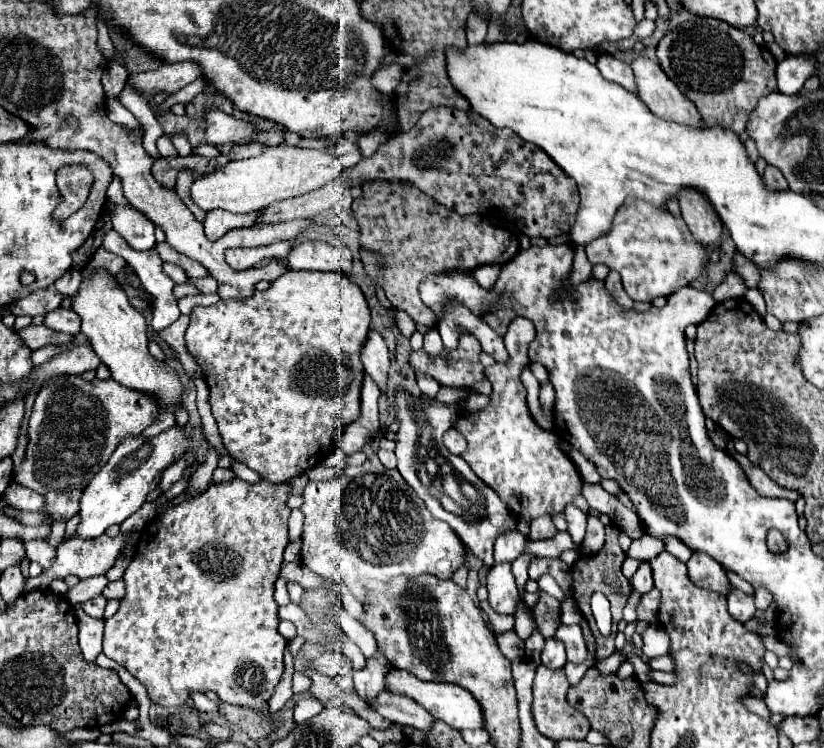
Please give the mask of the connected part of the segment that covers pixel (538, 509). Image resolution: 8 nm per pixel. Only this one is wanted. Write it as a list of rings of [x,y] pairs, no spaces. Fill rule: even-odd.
[[[514,318],[504,334],[504,344],[510,354],[508,364],[494,364],[484,370],[486,378],[492,382],[490,406],[476,414],[462,414],[454,428],[462,432],[468,440],[468,450],[462,458],[468,462],[472,472],[488,484],[502,502],[520,518],[538,518],[542,514],[562,512],[576,494],[580,494],[582,478],[576,466],[560,450],[560,440],[556,434],[540,430],[530,418],[526,406],[526,388],[520,382],[520,370],[528,364],[528,344],[534,340],[536,330],[528,318]]]

